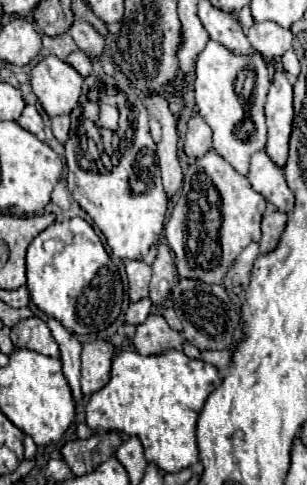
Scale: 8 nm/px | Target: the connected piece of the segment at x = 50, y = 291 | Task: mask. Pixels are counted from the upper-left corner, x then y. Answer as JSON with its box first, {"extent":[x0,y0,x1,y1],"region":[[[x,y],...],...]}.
{"extent":[27,217,123,335],"region":[[[81,217],[57,221],[31,241],[27,249],[27,289],[31,301],[47,317],[57,319],[75,335],[107,329],[117,319],[123,301],[119,271],[93,227]]]}

